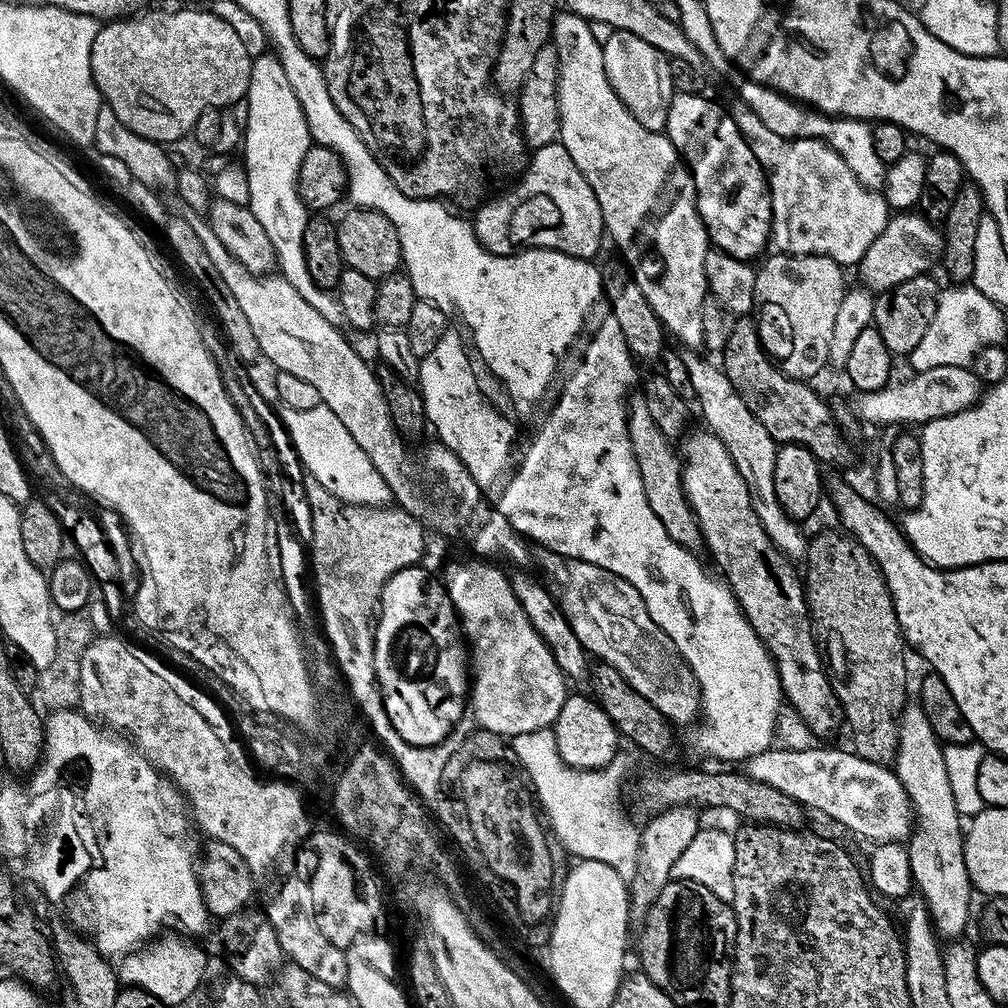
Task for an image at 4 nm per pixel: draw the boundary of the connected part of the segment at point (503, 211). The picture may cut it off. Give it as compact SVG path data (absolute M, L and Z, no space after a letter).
M557 142L535 149L528 167L512 186L509 192L493 195L475 209L474 231L487 252L513 256L526 248L549 248L583 260L595 257L600 243L606 240L602 206L598 206L590 182L574 166L574 158L570 158L564 144Z

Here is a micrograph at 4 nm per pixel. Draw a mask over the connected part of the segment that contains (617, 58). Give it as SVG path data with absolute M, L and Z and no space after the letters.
M613 30L603 46L606 78L610 78L614 94L618 94L626 110L630 110L646 130L664 132L668 127L668 111L674 95L669 57L650 46L650 42L642 42L642 38L633 32Z

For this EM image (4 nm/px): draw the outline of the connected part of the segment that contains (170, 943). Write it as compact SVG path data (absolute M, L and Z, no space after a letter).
M183 935L163 936L125 955L118 964L118 976L125 985L145 988L164 1005L175 1006L178 1002L186 1002L186 998L190 998L194 990L198 990L198 983L202 982L202 974L210 956L198 945L183 940L188 939Z

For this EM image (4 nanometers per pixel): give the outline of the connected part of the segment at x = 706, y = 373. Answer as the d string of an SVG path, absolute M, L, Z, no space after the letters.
M688 354L685 360L683 357L682 368L688 371L688 380L696 391L700 412L708 423L705 424L707 431L715 434L726 446L730 458L734 458L734 466L738 466L738 474L742 474L752 495L754 514L758 514L762 530L766 530L776 549L793 562L803 561L808 550L808 540L800 529L803 527L788 517L774 494L774 458L778 447L776 439L766 430L766 426L762 426L762 422L758 422L758 418L754 418L754 414L750 414L750 406L742 402L723 367L716 365L715 368L710 361L696 355L700 354Z

